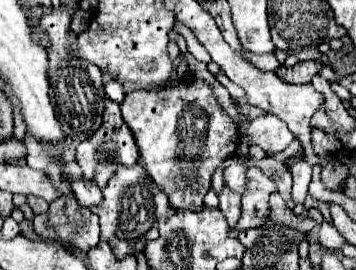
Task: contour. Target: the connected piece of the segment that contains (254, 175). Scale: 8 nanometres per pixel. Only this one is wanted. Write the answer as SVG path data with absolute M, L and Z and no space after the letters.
M251 166L247 170L247 184L249 190L243 194L243 214L235 230L231 230L231 236L237 238L237 234L251 226L263 226L269 216L269 194L277 190L275 182L265 176L261 168Z

